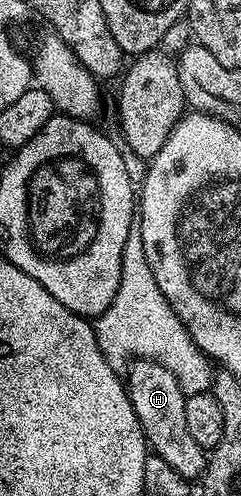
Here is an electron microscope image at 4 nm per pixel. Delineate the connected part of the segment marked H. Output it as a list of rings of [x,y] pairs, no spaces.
[[[148,358],[134,359],[127,372],[127,395],[131,398],[133,412],[137,412],[137,420],[141,424],[143,435],[147,437],[148,447],[183,478],[198,479],[207,469],[209,454],[201,448],[201,444],[197,444],[197,440],[193,440],[193,436],[189,436],[189,428],[185,424],[188,395],[184,394],[183,385],[177,376],[173,376],[173,372],[169,372],[169,368]]]

